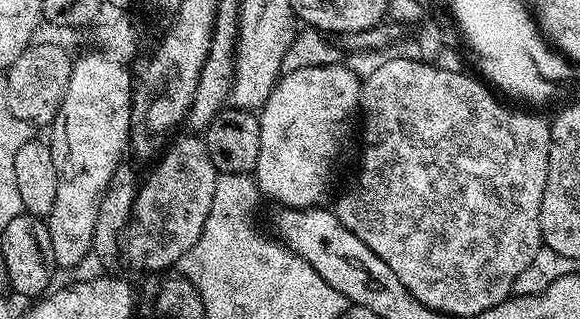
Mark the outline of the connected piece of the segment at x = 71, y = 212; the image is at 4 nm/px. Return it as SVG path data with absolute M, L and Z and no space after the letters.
M100 52L74 57L69 87L48 131L47 141L51 160L55 160L59 188L47 221L58 267L77 266L85 257L90 257L101 194L111 176L115 176L115 168L122 165L125 150L127 154L130 149L135 78L129 75L127 67L125 62L117 62Z

